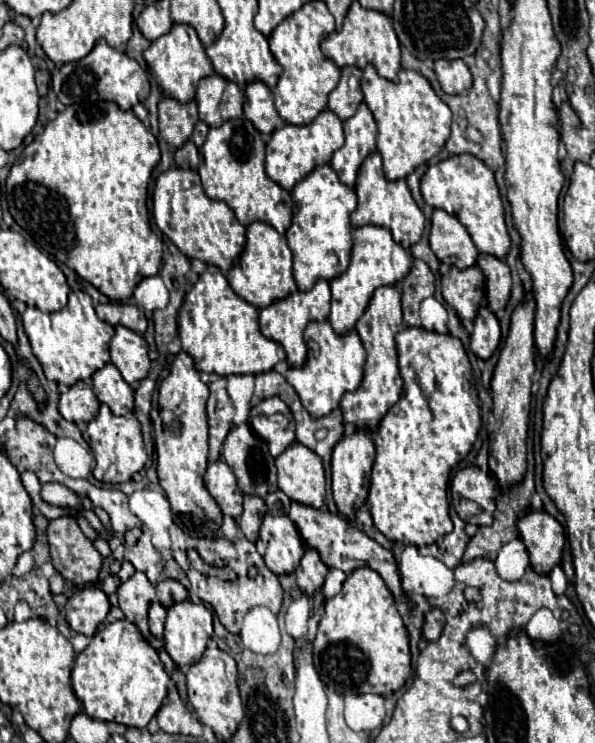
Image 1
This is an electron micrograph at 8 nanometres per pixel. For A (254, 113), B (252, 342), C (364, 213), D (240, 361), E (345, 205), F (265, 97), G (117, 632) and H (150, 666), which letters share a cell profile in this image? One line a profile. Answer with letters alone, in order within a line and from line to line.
A F
B D
C
E
G H

